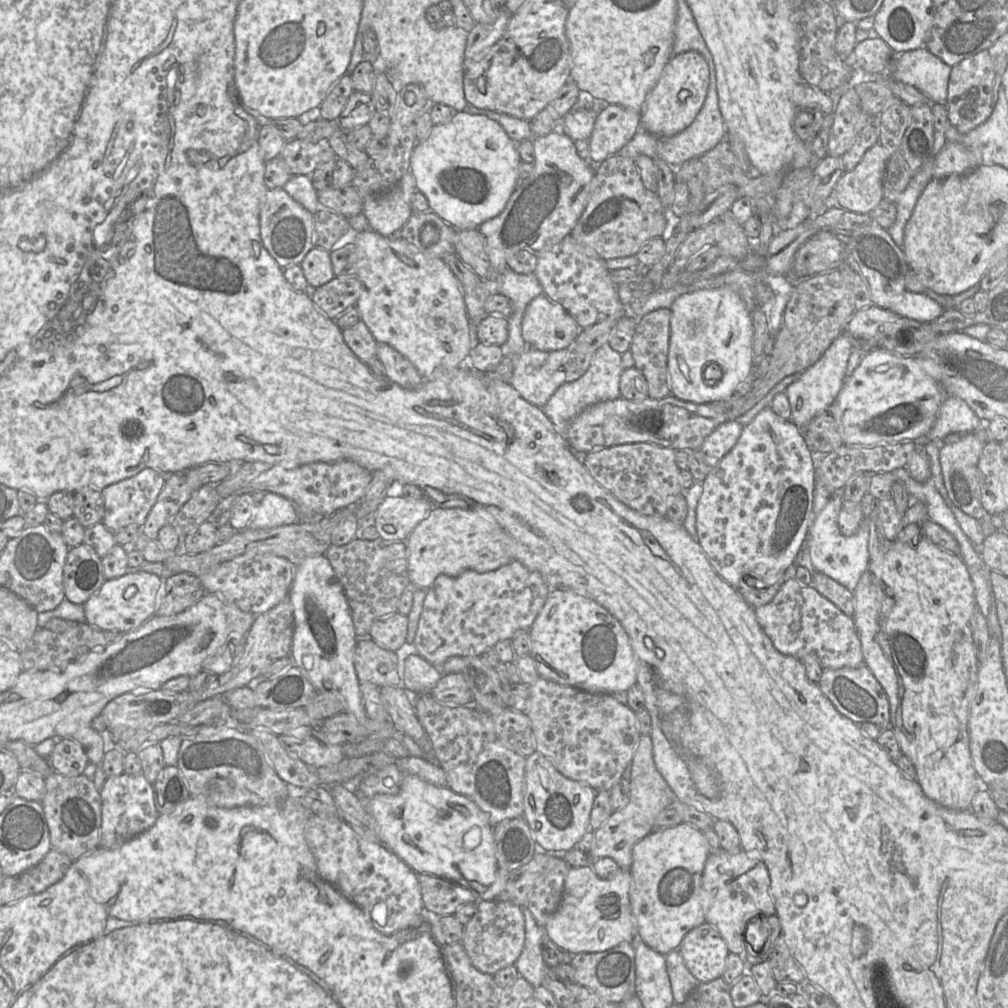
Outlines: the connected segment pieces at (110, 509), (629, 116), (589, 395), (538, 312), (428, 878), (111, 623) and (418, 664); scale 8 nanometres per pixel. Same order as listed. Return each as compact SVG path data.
M150 468L105 487L101 491L104 500L102 523L114 533L128 525L137 525L142 528L165 483L166 475Z
M616 104L601 106L588 139L589 161L599 165L616 155L640 127L640 113Z
M604 344L594 352L588 369L579 379L573 382L564 382L554 392L541 409L559 434L565 437L571 421L588 406L621 396L619 386L623 371L621 359L620 353L613 350L609 344Z
M544 293L529 302L521 324L523 340L529 348L540 351L567 348L580 331L575 319Z
M427 873L417 875L424 908L438 916L452 915L460 906L479 901L475 891L454 881Z
M131 570L118 578L106 579L101 588L83 604L86 623L115 633L136 629L155 616L165 579L152 573Z
M412 654L403 661L402 686L414 694L431 694L442 677L440 668L435 668L418 654Z

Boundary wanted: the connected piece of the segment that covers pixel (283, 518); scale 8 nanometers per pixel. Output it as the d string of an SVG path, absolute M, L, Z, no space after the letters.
M266 492L262 501L256 506L255 513L248 528L268 529L298 523L298 508L285 497Z

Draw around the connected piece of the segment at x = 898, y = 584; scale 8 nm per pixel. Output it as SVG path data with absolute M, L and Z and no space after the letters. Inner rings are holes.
M922 536L916 546L893 541L880 565L869 565L853 591L853 621L864 664L885 691L893 729L900 749L916 770L925 796L948 809L971 810L971 801L984 785L973 766L968 718L977 691L979 663L970 629L975 595L961 557Z

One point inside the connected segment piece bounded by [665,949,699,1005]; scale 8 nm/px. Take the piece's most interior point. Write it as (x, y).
(683, 982)

